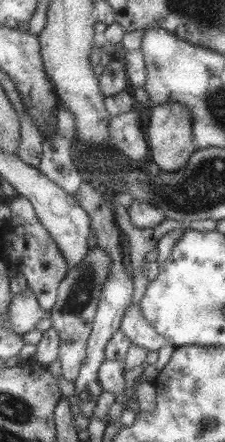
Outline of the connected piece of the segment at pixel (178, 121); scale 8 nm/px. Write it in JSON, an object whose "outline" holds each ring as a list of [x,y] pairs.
{"outline":[[[164,102],[150,110],[150,122],[146,128],[146,136],[151,162],[154,162],[161,172],[180,171],[187,165],[196,150],[192,138],[192,115],[186,106],[178,102]]]}

